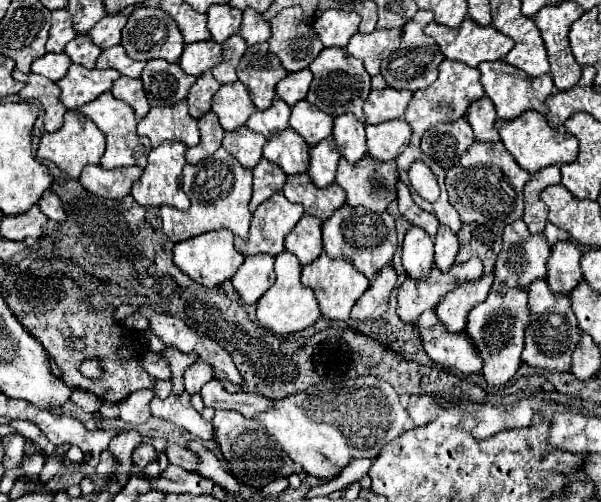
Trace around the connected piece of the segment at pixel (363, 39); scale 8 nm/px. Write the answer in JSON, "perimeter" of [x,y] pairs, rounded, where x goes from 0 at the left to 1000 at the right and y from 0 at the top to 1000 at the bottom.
{"perimeter":[[[622,60],[619,68],[589,68],[576,92],[576,104],[606,124],[606,135],[616,151],[632,147],[632,127],[639,112],[662,96],[666,60]]]}

